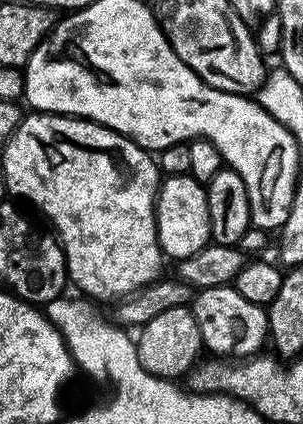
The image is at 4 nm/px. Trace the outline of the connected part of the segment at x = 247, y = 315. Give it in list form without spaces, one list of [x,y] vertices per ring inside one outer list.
[[[233,285],[204,288],[197,291],[192,298],[192,309],[196,324],[200,328],[203,347],[211,355],[221,356],[227,360],[249,358],[261,351],[268,342],[269,320],[263,307],[244,300]]]

